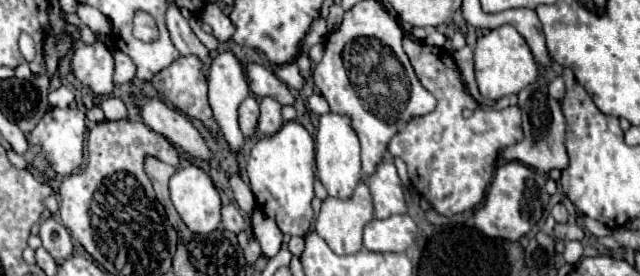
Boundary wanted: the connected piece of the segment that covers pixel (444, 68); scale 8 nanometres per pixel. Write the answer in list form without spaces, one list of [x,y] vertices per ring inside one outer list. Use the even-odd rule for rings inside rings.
[[[408,36],[404,38],[404,50],[418,80],[434,94],[438,104],[434,112],[412,118],[406,128],[388,142],[388,152],[406,162],[414,188],[436,212],[442,216],[454,216],[474,210],[482,204],[484,192],[492,182],[498,152],[506,146],[518,144],[520,136],[524,136],[520,108],[508,106],[504,110],[480,110],[476,100],[464,92],[460,70],[450,52]],[[466,110],[472,110],[472,114],[466,116]]]

